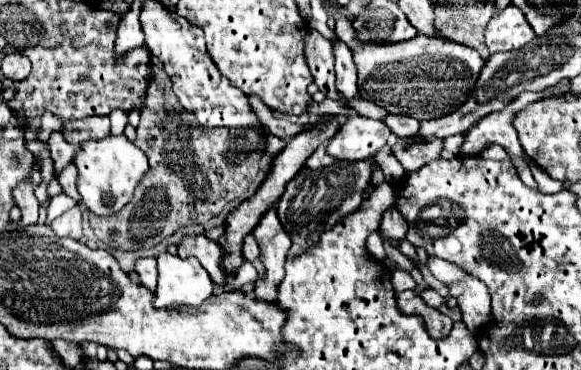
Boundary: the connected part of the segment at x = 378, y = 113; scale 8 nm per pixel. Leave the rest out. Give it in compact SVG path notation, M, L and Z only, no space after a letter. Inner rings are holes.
M357 97L357 101L351 101L351 107L361 115L361 117L371 117L371 119L385 119L387 111L375 103L369 103L369 101L361 101L361 97Z

